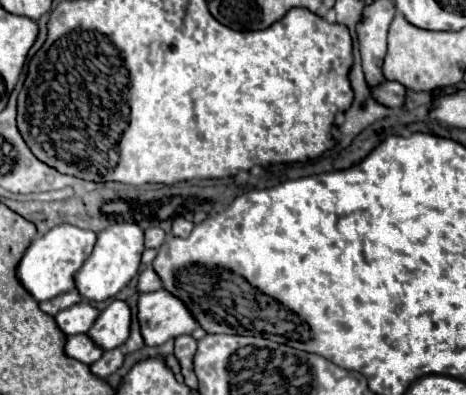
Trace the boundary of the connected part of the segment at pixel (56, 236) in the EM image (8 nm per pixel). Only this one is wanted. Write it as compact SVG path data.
M59 224L59 226L51 228L45 236L37 236L31 242L31 246L27 248L27 252L23 254L23 258L17 266L17 278L21 280L21 284L31 292L31 296L37 302L45 302L45 300L51 300L59 294L73 290L75 288L73 278L75 278L77 270L81 270L81 266L85 264L89 254L93 252L95 238L97 238L95 232L71 226L71 224Z

